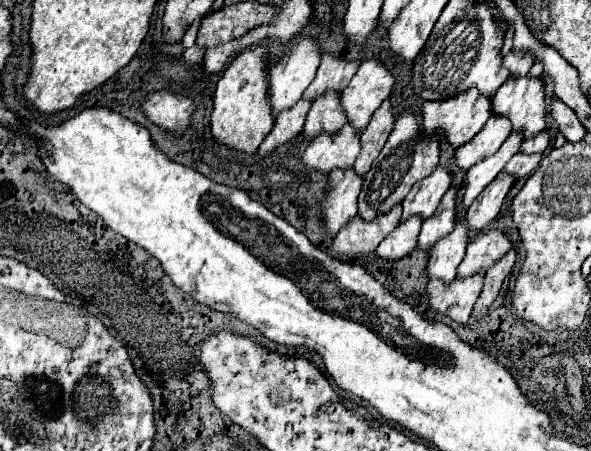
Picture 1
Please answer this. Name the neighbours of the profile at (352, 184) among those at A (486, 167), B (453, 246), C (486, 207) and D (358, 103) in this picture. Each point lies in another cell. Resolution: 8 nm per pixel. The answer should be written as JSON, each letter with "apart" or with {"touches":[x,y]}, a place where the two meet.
{"A":"apart","B":"apart","C":"apart","D":"apart"}

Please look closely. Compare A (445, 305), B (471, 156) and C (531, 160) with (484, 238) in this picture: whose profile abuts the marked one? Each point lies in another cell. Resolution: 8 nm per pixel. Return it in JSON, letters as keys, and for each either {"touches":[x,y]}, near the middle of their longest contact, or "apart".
{"A":{"touches":[469,275]},"B":"apart","C":"apart"}

